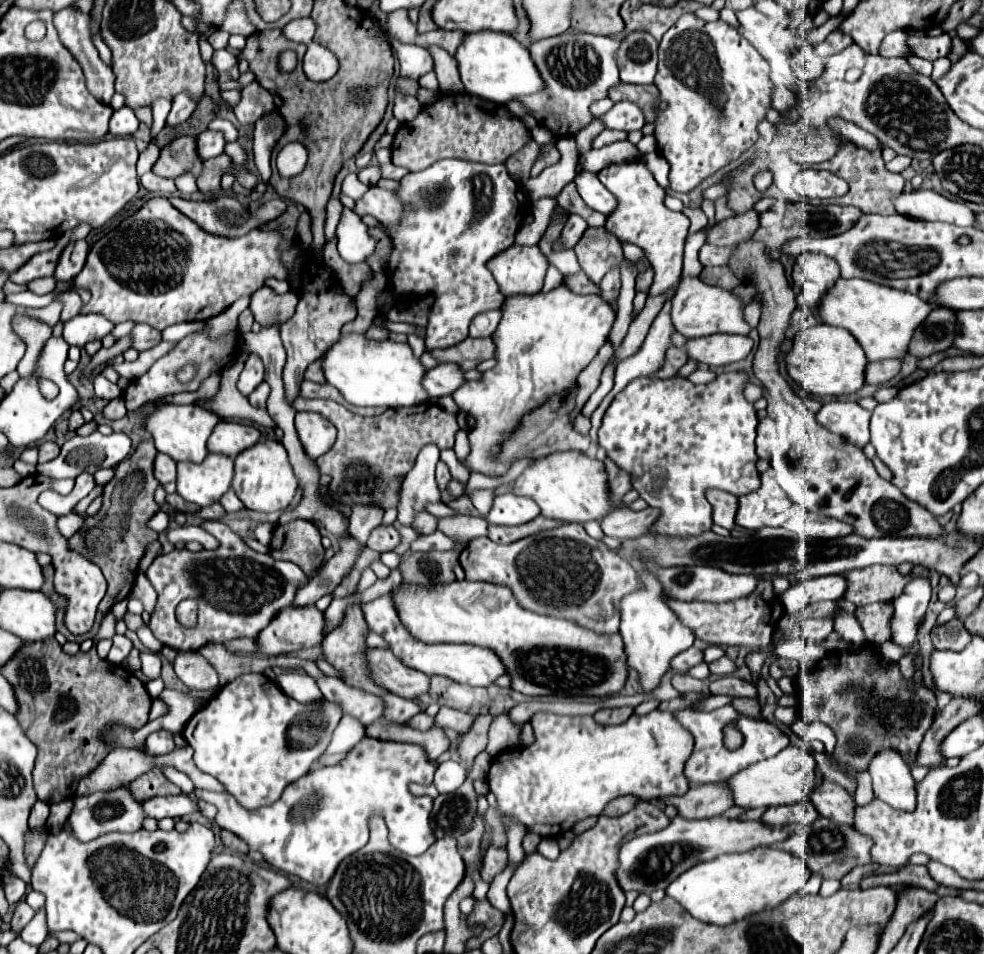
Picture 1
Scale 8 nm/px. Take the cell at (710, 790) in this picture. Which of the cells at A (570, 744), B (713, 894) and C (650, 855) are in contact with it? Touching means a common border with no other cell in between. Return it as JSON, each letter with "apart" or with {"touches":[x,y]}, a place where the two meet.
{"A":{"touches":[677,795]},"B":"apart","C":{"touches":[700,817]}}

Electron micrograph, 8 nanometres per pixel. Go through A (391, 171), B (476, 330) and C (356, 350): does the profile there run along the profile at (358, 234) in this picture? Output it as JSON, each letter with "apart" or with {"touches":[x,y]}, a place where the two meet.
{"A":"apart","B":"apart","C":"apart"}

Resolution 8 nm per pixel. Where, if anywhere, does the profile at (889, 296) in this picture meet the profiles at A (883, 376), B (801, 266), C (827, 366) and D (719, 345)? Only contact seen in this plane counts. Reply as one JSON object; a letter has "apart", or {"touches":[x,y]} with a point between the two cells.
{"A":{"touches":[885,359]},"B":{"touches":[824,294]},"C":{"touches":[851,333]},"D":"apart"}

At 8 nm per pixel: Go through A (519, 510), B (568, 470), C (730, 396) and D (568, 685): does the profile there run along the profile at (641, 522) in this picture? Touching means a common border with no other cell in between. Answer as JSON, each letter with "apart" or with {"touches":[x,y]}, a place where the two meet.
{"A":"apart","B":{"touches":[607,514]},"C":{"touches":[655,520]},"D":"apart"}

